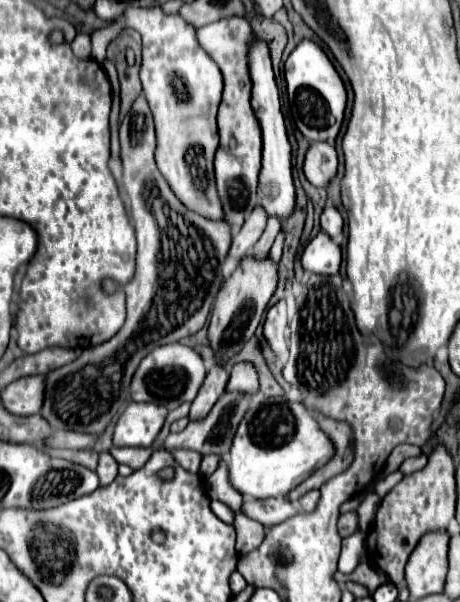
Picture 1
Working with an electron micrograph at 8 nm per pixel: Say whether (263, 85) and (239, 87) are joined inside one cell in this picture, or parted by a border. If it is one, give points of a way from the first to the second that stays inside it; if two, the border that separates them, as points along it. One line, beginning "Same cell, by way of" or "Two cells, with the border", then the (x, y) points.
Two cells, with the border (251, 47), (249, 51), (249, 71), (252, 85), (251, 107), (254, 109), (255, 119), (258, 119), (259, 126)

